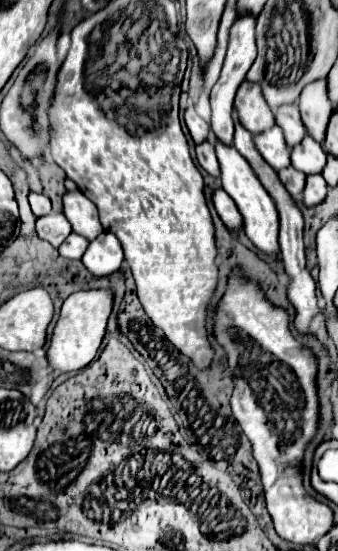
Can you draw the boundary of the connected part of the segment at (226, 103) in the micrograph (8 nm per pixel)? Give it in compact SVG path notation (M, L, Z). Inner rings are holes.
M240 16L234 26L230 28L230 40L228 40L228 54L224 60L224 68L222 74L218 78L218 82L214 84L212 92L210 92L210 106L212 106L212 132L222 138L222 142L232 144L232 136L234 136L234 120L232 120L232 102L234 102L234 94L240 86L240 82L244 80L246 72L250 70L252 62L256 58L256 42L254 42L254 16Z

